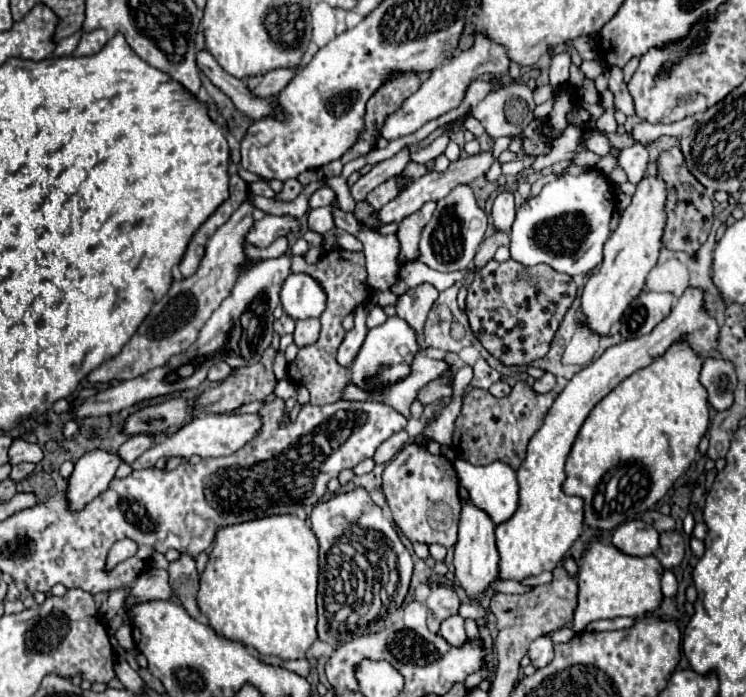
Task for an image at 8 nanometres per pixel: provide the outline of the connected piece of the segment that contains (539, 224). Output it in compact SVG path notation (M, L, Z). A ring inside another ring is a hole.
M598 169L580 175L564 175L544 185L538 197L526 201L516 211L510 255L522 265L548 263L556 271L572 277L586 275L602 263L602 247L610 237L610 217L614 207L616 199L610 191L610 183Z

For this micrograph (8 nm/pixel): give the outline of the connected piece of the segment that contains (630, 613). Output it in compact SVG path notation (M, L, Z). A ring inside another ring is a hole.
M594 539L578 561L578 609L574 612L573 627L576 633L598 619L614 617L640 617L652 613L662 603L660 577L664 567L656 557L632 557L620 553L614 545Z

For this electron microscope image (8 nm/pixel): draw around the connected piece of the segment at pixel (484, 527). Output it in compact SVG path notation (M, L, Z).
M470 499L468 503L460 501L462 513L458 521L458 541L454 545L454 567L456 567L456 579L462 585L462 589L470 597L478 597L484 593L488 583L498 579L498 549L494 543L494 521L474 505Z

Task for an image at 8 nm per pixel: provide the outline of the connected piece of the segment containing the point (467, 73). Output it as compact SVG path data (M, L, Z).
M476 35L472 49L462 51L458 57L446 59L438 69L434 69L430 73L430 77L420 85L420 89L400 105L400 109L396 109L392 115L388 115L384 119L384 125L380 129L380 137L398 139L398 137L406 137L406 135L418 131L430 119L436 119L442 113L458 107L462 103L466 87L476 77L480 77L484 73L502 77L508 73L508 67L510 67L510 61L506 57L506 51L502 51L502 47L498 47L498 43L490 43L490 39L486 39L484 35Z

